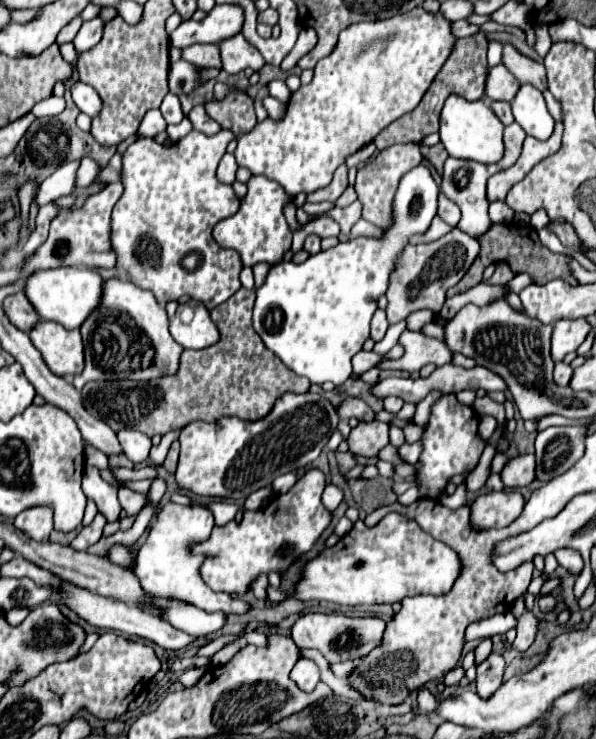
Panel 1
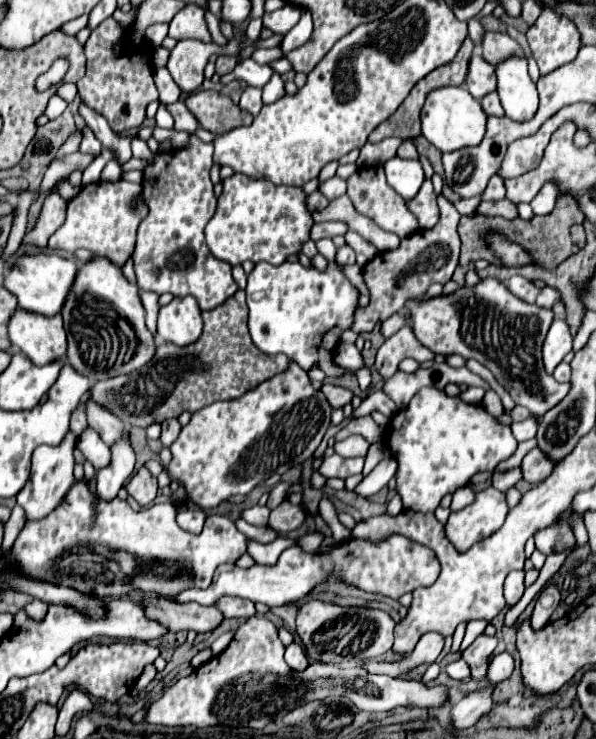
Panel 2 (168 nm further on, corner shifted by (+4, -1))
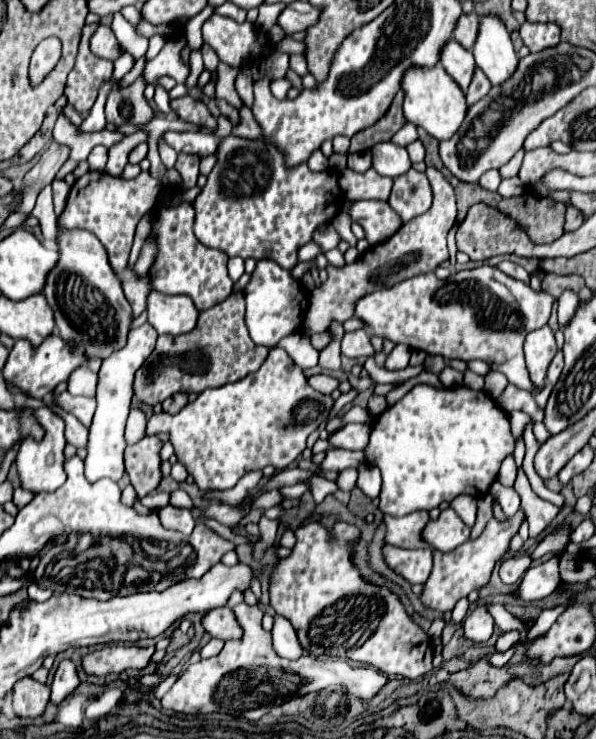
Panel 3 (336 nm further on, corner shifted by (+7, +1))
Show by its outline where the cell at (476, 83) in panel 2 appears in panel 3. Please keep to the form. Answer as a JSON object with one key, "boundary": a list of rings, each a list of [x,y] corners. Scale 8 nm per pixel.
{"boundary":[[[449,39],[439,53],[439,63],[455,79],[455,83],[465,91],[469,79],[473,77],[473,67],[475,67],[473,53],[463,49],[455,39]]]}

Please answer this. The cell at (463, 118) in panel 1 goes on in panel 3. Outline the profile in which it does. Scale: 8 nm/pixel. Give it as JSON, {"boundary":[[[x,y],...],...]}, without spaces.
{"boundary":[[[437,63],[435,67],[409,67],[401,79],[401,89],[405,93],[403,99],[403,115],[407,121],[415,123],[417,127],[423,127],[429,135],[435,139],[451,139],[465,119],[467,103],[465,93],[453,83],[453,79],[447,75],[447,71]]]}

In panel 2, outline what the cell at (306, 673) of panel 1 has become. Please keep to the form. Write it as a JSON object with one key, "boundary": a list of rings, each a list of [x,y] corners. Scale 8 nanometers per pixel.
{"boundary":[[[292,643],[290,647],[286,647],[284,659],[292,671],[304,671],[308,667],[308,657],[298,643]]]}

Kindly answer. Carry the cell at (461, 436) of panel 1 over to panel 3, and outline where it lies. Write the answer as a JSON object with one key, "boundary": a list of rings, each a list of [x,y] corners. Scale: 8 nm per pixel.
{"boundary":[[[417,383],[411,391],[407,391],[395,405],[387,407],[379,417],[377,421],[373,423],[371,427],[371,439],[365,447],[365,461],[379,467],[381,471],[381,479],[383,479],[383,485],[381,485],[381,493],[379,493],[379,511],[385,513],[385,515],[395,515],[395,517],[401,517],[401,515],[407,515],[407,513],[413,513],[413,511],[429,511],[433,507],[439,507],[441,501],[453,501],[457,495],[471,495],[471,497],[483,497],[489,493],[489,487],[493,485],[497,473],[499,473],[499,467],[503,463],[503,459],[507,455],[513,453],[513,435],[511,435],[511,425],[509,425],[509,415],[497,407],[497,403],[485,393],[485,391],[475,391],[475,389],[469,389],[465,385],[461,387],[451,387],[451,389],[439,389],[439,387],[433,387],[433,385],[427,385],[427,383]]]}

